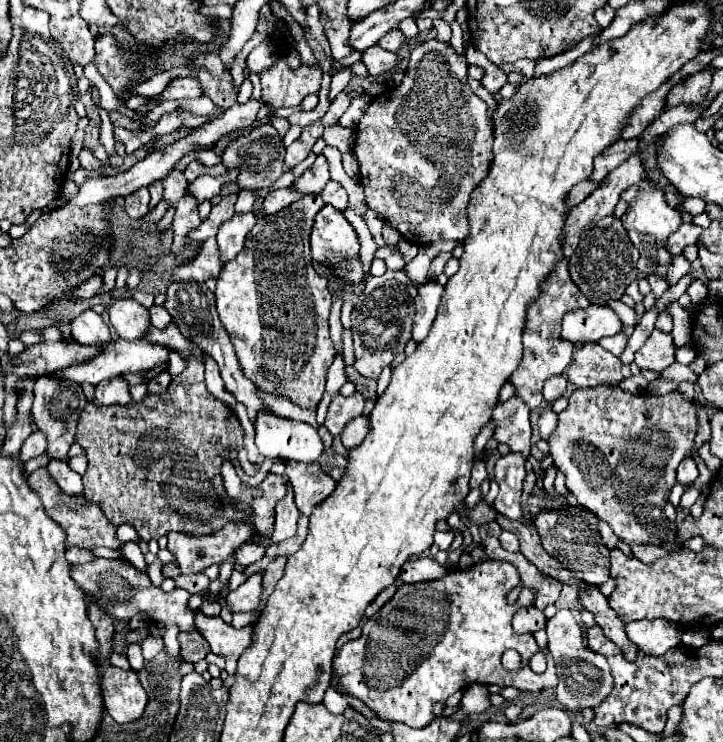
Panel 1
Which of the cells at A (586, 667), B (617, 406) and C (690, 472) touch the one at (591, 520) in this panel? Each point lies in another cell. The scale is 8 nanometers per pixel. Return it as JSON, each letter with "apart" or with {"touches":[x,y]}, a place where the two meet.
{"A":"apart","B":{"touches":[591,511]},"C":"apart"}

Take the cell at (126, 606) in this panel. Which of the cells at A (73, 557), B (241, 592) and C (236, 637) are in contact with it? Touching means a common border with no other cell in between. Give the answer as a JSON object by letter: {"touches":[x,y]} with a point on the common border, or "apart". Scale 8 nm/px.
{"A":{"touches":[83,562]},"B":"apart","C":{"touches":[194,620]}}

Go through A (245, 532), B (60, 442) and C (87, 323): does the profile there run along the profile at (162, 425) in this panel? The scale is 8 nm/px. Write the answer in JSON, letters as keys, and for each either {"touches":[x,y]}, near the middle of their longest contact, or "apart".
{"A":{"touches":[214,531]},"B":{"touches":[77,421]},"C":"apart"}

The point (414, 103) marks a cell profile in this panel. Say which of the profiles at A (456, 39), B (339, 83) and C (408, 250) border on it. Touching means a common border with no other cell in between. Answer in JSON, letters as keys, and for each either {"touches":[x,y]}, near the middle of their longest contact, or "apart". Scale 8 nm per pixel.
{"A":{"touches":[455,49]},"B":"apart","C":{"touches":[411,241]}}

